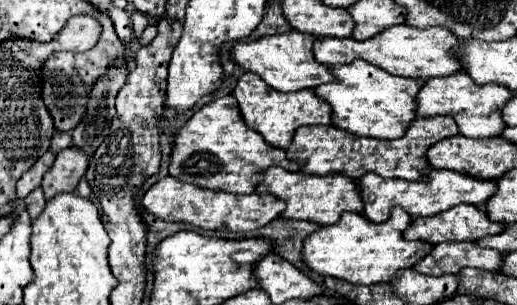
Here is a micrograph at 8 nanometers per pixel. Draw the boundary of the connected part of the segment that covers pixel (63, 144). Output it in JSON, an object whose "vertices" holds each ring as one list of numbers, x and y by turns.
{"vertices":[[56,130,56,132,54,132,54,136,52,136,50,150,52,150,54,154,58,154,60,150,68,148,70,144,72,144,72,140,70,140,70,134,68,134,68,132,60,132,60,130]]}

